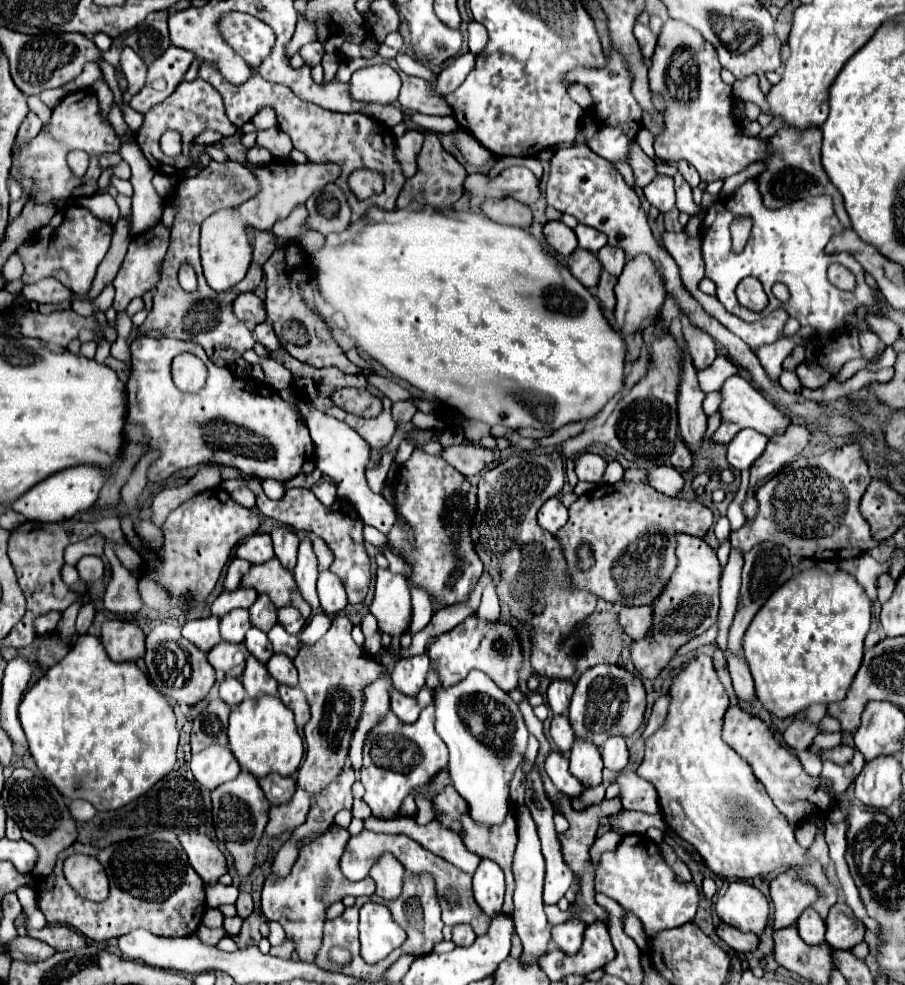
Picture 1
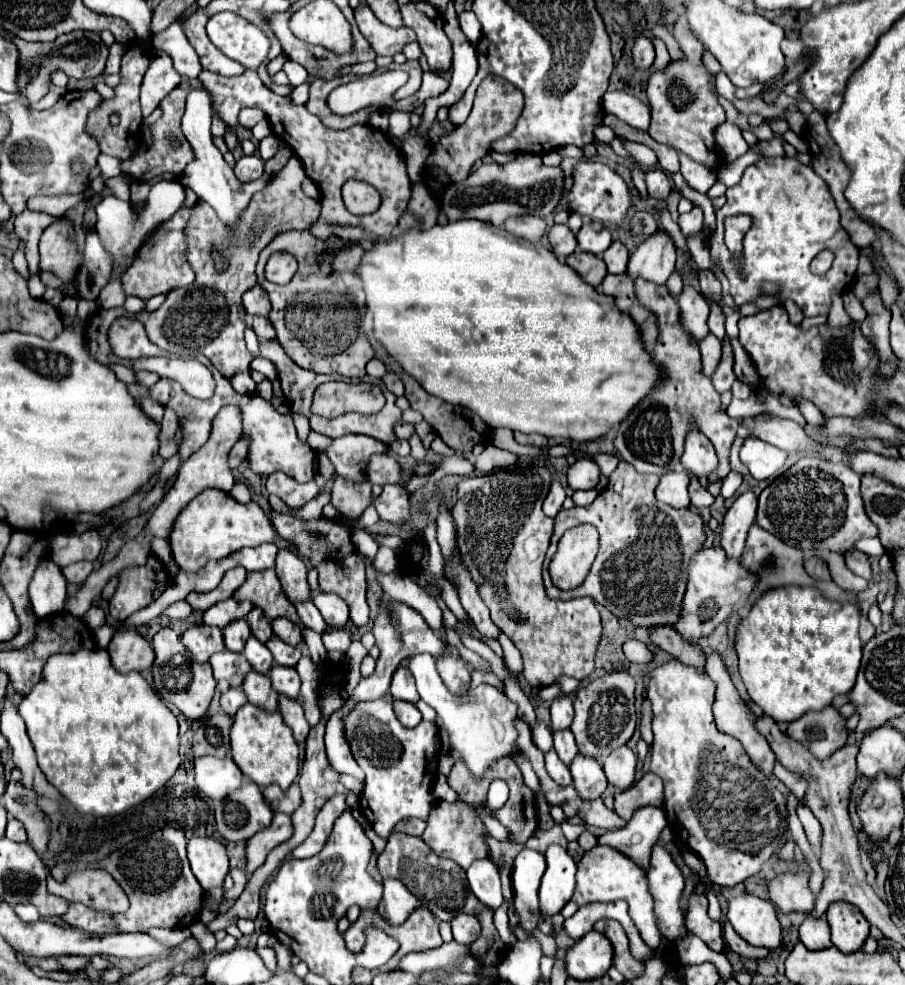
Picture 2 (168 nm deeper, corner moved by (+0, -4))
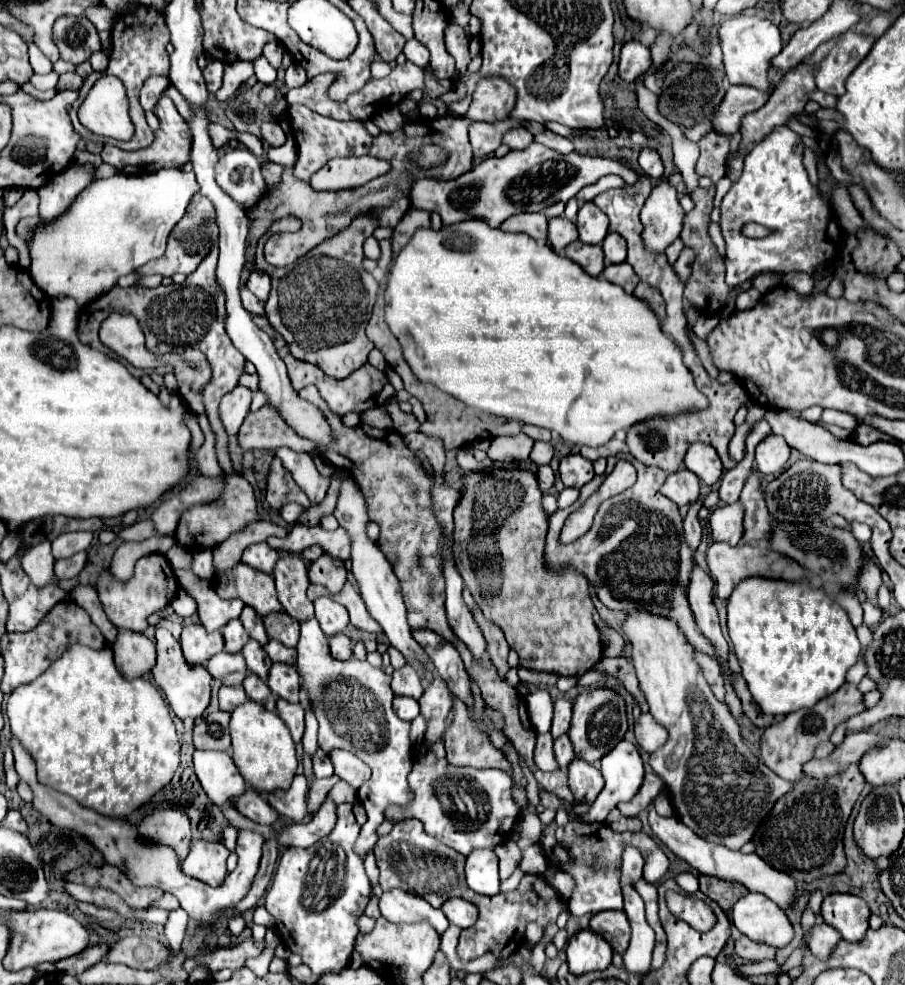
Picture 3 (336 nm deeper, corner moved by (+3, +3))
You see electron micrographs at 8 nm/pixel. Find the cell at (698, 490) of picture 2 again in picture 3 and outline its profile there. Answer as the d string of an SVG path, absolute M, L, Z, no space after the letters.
M702 497L696 499L694 503L690 503L690 509L688 509L688 515L684 517L684 533L686 533L686 541L692 549L698 547L700 543L700 537L702 537L702 527L700 527L700 521L698 521L698 511L702 507Z

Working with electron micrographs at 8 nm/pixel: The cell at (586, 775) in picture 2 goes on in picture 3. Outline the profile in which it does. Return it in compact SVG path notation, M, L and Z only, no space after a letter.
M576 757L568 765L568 785L578 803L580 801L592 803L604 787L604 777L600 775L600 769L596 765L586 763L584 759Z

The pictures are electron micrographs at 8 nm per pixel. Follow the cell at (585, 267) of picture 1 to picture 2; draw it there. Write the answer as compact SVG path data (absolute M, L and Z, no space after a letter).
M573 252L569 258L567 258L567 264L587 282L591 284L593 288L597 288L603 278L607 276L607 268L605 268L605 262L595 256L595 254L587 254L587 252Z

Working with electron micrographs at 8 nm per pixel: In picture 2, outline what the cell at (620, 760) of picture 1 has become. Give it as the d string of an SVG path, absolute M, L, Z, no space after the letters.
M627 746L615 748L603 760L603 770L607 774L609 784L623 792L629 790L635 784L635 764L637 764L637 756Z

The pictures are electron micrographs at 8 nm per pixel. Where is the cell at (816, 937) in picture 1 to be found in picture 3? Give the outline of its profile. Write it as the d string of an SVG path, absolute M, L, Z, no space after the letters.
M820 923L820 925L814 925L812 931L808 933L808 949L818 959L826 959L840 939L842 937L840 937L840 933L834 927L830 927L826 923Z

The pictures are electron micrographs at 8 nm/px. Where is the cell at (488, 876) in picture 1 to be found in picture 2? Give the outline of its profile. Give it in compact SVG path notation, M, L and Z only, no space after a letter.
M477 860L467 870L467 880L471 892L487 906L497 910L503 902L501 894L501 880L499 880L499 868L489 860Z

